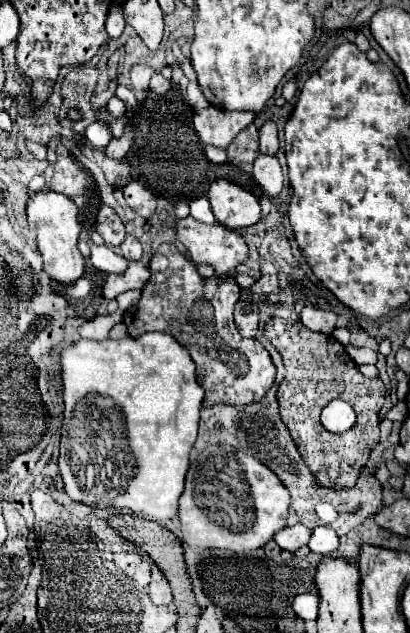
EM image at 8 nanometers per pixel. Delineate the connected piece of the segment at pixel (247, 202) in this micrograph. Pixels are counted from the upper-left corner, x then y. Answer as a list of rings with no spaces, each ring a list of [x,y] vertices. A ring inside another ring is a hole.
[[[213,182],[207,196],[217,222],[231,230],[247,228],[261,220],[261,206],[257,198],[233,182]]]

